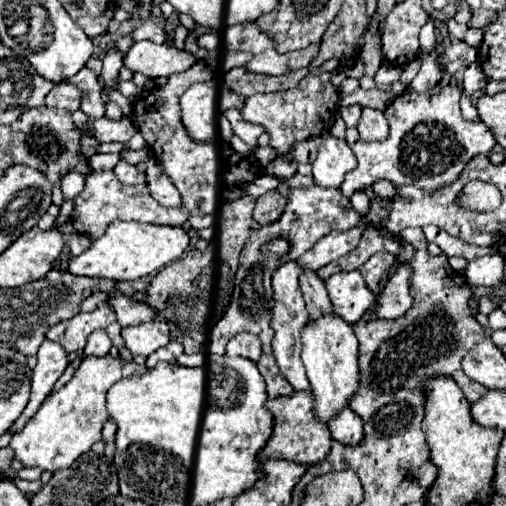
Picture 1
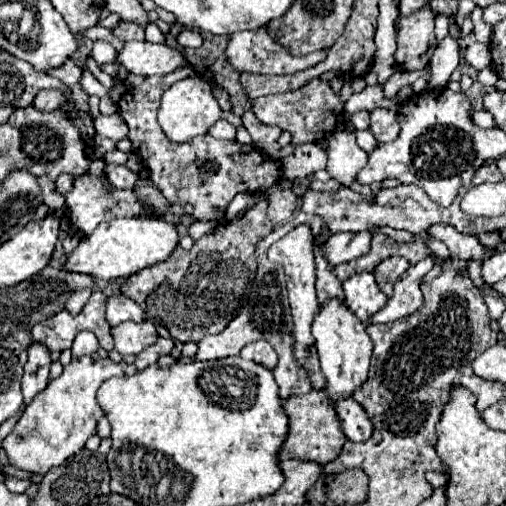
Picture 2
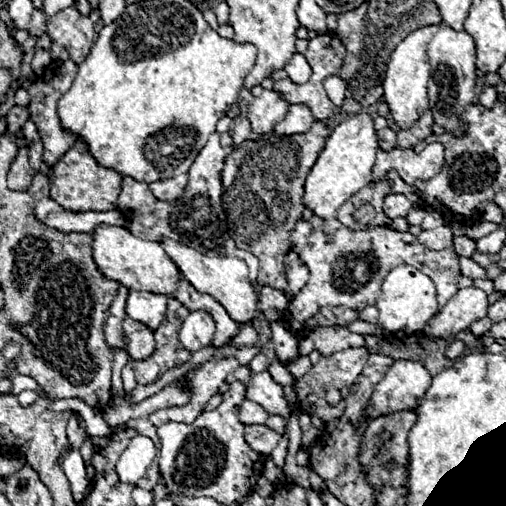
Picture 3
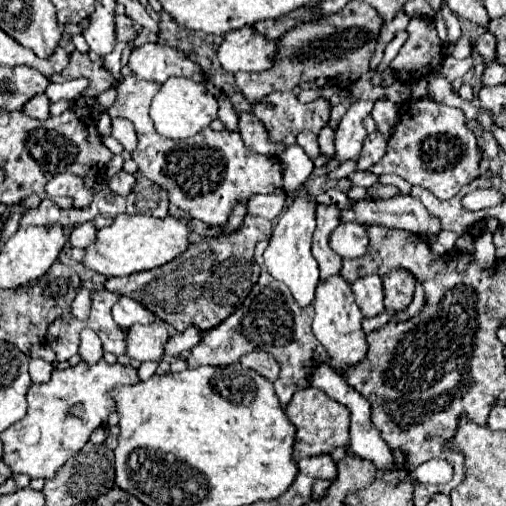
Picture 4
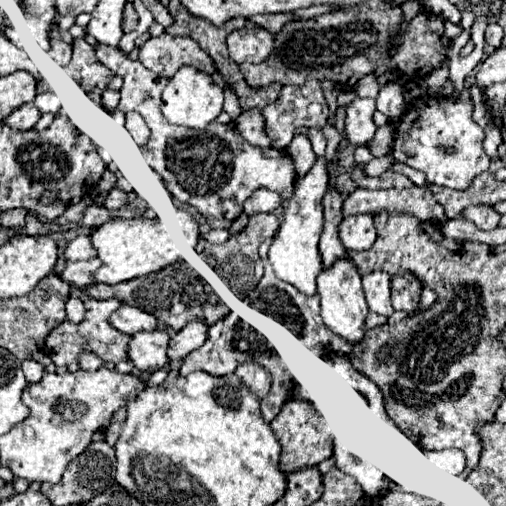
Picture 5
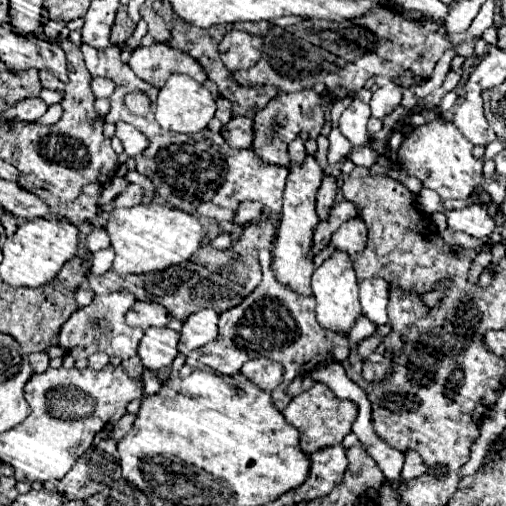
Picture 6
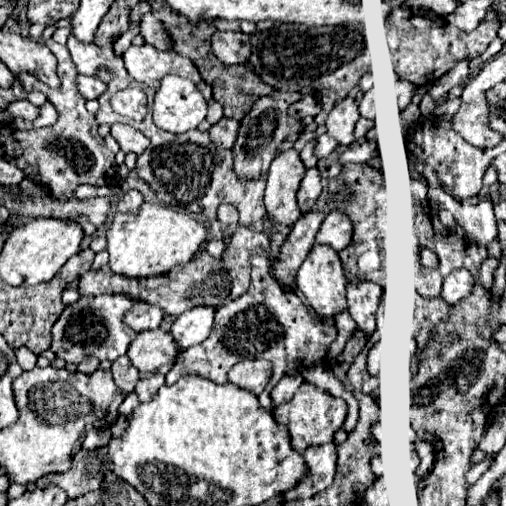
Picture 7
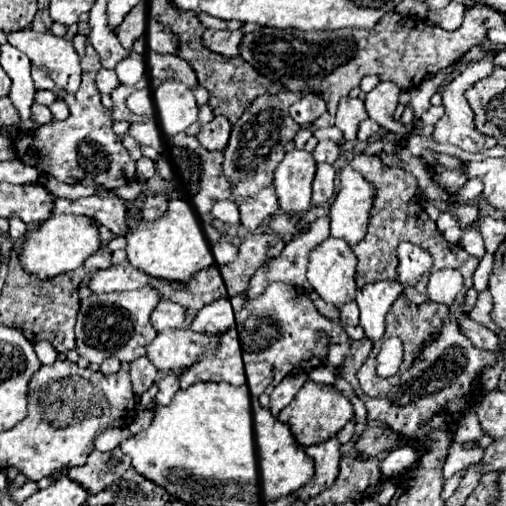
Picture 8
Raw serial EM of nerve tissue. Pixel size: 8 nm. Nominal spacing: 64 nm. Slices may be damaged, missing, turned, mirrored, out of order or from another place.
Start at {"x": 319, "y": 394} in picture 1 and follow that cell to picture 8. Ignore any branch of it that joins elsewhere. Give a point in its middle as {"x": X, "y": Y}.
{"x": 333, "y": 264}

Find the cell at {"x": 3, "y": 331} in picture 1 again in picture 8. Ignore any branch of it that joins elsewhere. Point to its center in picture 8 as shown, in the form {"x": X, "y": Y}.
{"x": 47, "y": 310}

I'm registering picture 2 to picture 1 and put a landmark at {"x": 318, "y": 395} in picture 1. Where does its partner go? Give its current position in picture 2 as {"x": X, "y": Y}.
{"x": 328, "y": 397}

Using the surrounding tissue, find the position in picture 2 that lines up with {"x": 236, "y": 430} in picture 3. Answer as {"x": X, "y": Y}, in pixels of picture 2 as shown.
{"x": 395, "y": 146}

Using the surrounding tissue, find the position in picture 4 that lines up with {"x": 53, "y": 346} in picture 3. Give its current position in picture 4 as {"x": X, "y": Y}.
{"x": 457, "y": 337}

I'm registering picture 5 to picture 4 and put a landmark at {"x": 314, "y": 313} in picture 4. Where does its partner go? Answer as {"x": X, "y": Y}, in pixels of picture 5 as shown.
{"x": 320, "y": 308}

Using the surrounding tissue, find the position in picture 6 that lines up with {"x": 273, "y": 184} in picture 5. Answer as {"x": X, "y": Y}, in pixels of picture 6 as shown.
{"x": 267, "y": 190}

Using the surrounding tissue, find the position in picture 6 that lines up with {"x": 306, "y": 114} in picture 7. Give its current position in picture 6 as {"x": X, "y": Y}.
{"x": 319, "y": 113}

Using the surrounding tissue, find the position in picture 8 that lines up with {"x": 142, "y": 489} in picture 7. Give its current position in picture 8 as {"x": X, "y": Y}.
{"x": 158, "y": 487}

